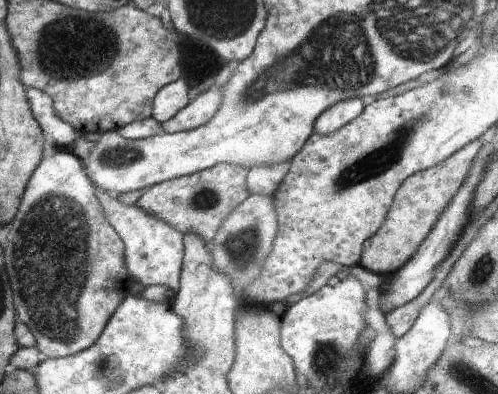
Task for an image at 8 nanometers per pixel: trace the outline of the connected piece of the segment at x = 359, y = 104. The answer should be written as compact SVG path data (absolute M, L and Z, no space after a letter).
M349 98L333 104L331 108L325 108L314 122L314 132L321 136L329 136L331 132L337 132L339 128L343 128L345 124L357 118L364 111L366 104L363 98Z

